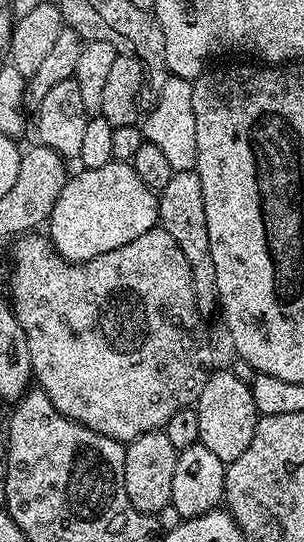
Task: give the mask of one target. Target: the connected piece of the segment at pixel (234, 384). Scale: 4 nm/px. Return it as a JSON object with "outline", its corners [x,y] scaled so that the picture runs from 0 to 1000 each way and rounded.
{"outline":[[[750,681],[704,683],[681,710],[668,710],[668,725],[655,725],[641,749],[655,769],[655,814],[694,828],[720,851],[747,858],[773,851],[773,843],[789,843],[813,821],[826,821],[826,806],[839,806],[839,784],[852,771],[839,732],[826,732],[819,708],[786,703],[773,688]]]}

